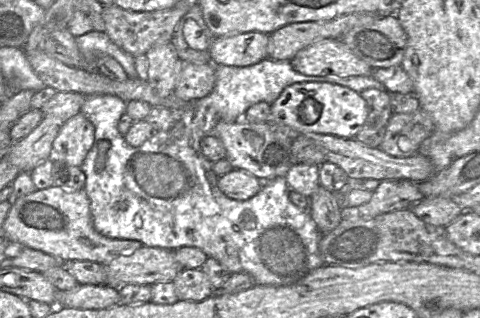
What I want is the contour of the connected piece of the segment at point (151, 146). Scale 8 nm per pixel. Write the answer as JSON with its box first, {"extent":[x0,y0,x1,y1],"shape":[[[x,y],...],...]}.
{"extent":[81,58,387,286],"shape":[[[266,58],[254,65],[245,67],[236,66],[226,66],[226,65],[215,65],[215,76],[216,82],[213,90],[207,96],[197,99],[189,103],[184,107],[180,113],[177,113],[177,119],[168,131],[156,131],[154,135],[145,141],[142,145],[138,147],[133,147],[129,145],[125,137],[120,134],[118,130],[118,123],[121,116],[125,113],[127,103],[121,98],[114,95],[92,95],[87,96],[86,101],[81,108],[81,112],[90,120],[90,122],[95,127],[94,144],[87,153],[84,162],[81,165],[81,170],[86,176],[86,182],[84,190],[90,200],[90,211],[92,215],[93,225],[97,232],[100,234],[112,238],[112,239],[128,239],[136,240],[147,247],[156,247],[169,250],[176,250],[182,247],[197,247],[201,249],[208,257],[216,259],[221,265],[223,265],[231,274],[238,272],[245,272],[250,274],[255,285],[262,286],[286,286],[294,284],[304,278],[311,271],[320,268],[325,265],[320,251],[319,251],[319,241],[322,237],[322,233],[318,229],[315,221],[313,220],[309,209],[300,209],[296,207],[289,198],[290,187],[288,186],[285,177],[277,177],[270,181],[263,181],[263,186],[261,190],[252,198],[244,201],[234,200],[227,197],[217,186],[218,176],[213,172],[213,163],[209,161],[201,152],[200,142],[208,135],[212,135],[214,128],[218,123],[234,123],[240,121],[249,107],[259,102],[266,102],[272,104],[281,94],[281,92],[289,85],[295,83],[303,82],[327,82],[341,85],[352,89],[359,94],[367,89],[378,89],[381,91],[387,91],[385,86],[370,76],[353,76],[353,77],[339,77],[335,75],[328,76],[308,76],[303,75],[295,71],[290,61],[278,61]]]}

